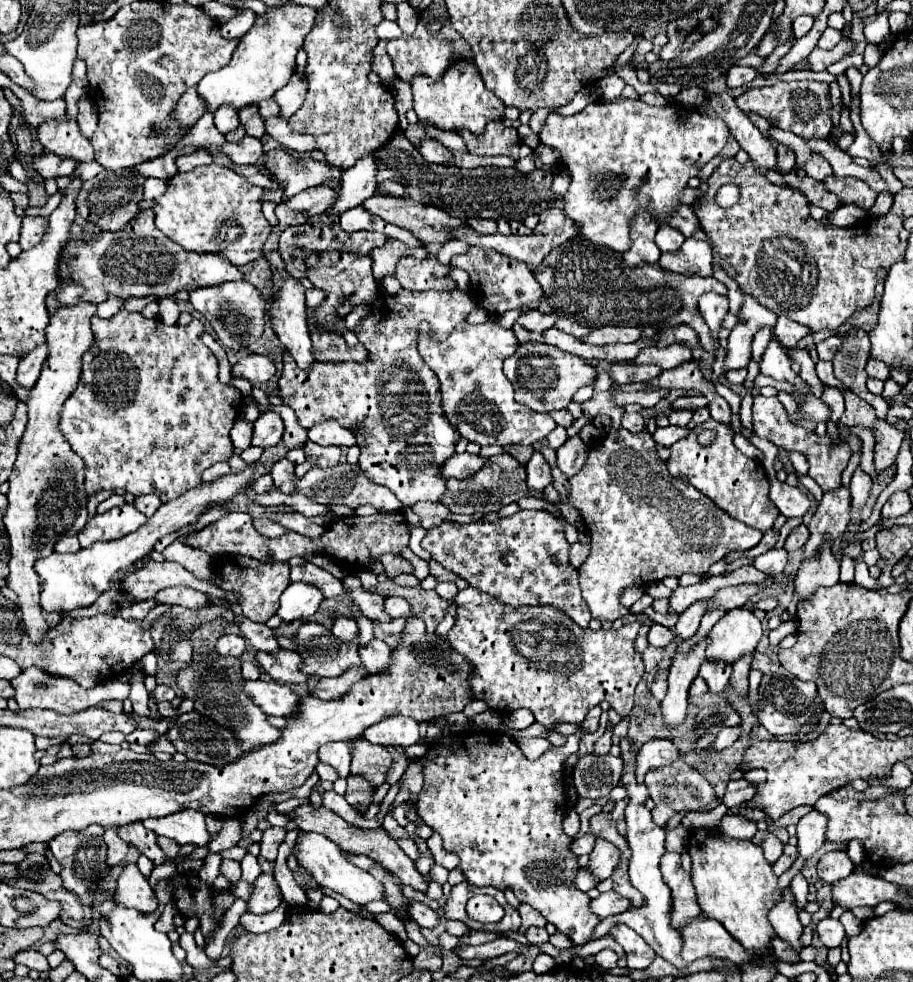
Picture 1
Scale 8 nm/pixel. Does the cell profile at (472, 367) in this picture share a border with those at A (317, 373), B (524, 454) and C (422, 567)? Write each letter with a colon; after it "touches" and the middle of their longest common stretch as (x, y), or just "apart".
A: touches (434, 371)
B: touches (519, 444)
C: apart

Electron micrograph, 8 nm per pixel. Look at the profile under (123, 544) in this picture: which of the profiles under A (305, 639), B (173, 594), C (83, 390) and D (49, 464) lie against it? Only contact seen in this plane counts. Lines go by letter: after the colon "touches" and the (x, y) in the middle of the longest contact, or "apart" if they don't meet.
A: apart
B: apart
C: touches (183, 494)
D: touches (39, 559)

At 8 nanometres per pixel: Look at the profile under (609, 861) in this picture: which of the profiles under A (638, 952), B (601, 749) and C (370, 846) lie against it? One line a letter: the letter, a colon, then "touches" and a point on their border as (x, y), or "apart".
A: apart
B: apart
C: apart

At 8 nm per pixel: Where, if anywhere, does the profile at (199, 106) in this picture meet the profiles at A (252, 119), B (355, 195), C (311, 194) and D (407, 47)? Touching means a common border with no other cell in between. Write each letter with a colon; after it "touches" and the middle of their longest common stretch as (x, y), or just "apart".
A: apart
B: apart
C: apart
D: apart

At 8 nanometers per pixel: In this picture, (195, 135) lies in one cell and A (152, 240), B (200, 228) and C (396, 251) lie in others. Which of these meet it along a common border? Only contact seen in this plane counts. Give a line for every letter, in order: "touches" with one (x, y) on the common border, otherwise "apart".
A: apart
B: touches (221, 164)
C: apart

